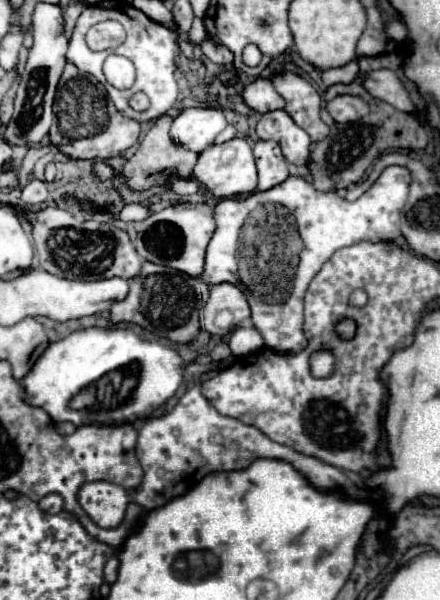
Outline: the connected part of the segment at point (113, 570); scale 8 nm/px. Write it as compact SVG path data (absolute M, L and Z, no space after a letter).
M113 554L105 566L105 582L113 584L117 580L117 574L119 574L119 558L117 554Z

